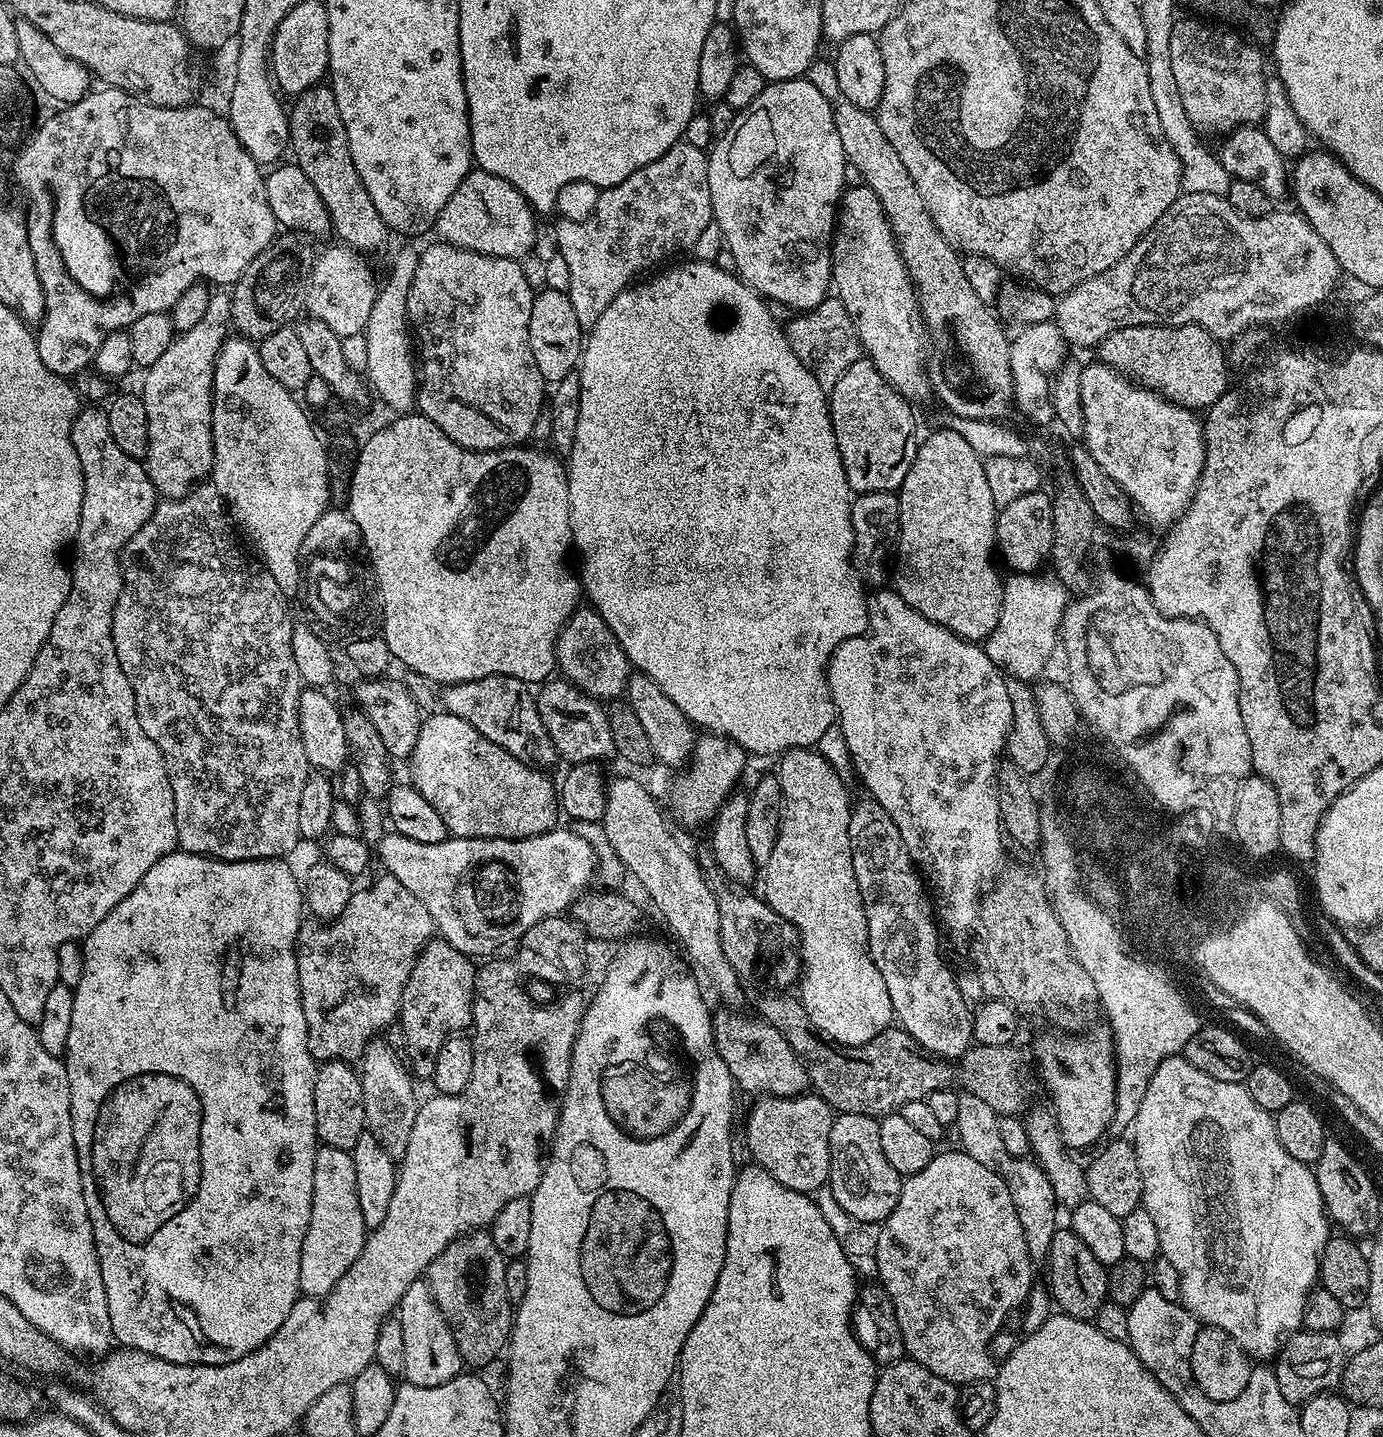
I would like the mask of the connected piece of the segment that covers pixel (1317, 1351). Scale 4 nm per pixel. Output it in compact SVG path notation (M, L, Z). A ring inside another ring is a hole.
M1297 1330L1284 1341L1276 1362L1274 1371L1278 1378L1278 1386L1282 1386L1282 1394L1286 1394L1291 1404L1303 1406L1310 1398L1335 1389L1341 1383L1346 1353L1336 1332Z

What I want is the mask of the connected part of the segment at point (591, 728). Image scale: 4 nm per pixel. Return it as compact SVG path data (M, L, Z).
M552 678L539 685L535 693L536 709L554 742L557 757L569 760L569 765L604 762L607 756L616 756L614 738L610 738L610 722L605 705L595 696L588 696L580 688L563 678Z

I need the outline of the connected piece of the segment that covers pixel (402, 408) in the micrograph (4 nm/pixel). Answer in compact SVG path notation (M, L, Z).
M408 249L400 251L392 260L392 269L384 280L384 285L379 285L374 302L374 310L370 310L368 325L364 327L362 341L364 340L364 360L368 363L366 380L371 391L388 408L393 408L393 413L408 414L416 408L416 389L418 387L418 364L414 359L414 340L410 335L408 323L408 295L410 286L414 282L414 270L418 270L419 251Z

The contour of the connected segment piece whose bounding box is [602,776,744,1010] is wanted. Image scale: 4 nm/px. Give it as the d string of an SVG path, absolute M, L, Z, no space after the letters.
M616 776L607 781L607 786L606 814L602 823L606 838L610 838L610 846L614 846L618 858L622 858L631 879L633 876L644 887L645 894L652 899L653 906L660 911L669 930L676 935L675 943L682 952L684 947L683 955L704 971L703 979L712 983L713 990L728 1003L725 1005L729 1009L739 1009L744 1000L744 988L740 985L743 984L742 978L734 966L726 962L726 954L722 954L722 934L714 888L704 881L703 870L672 833L668 825L669 817L660 813L646 785L639 784L632 776Z

